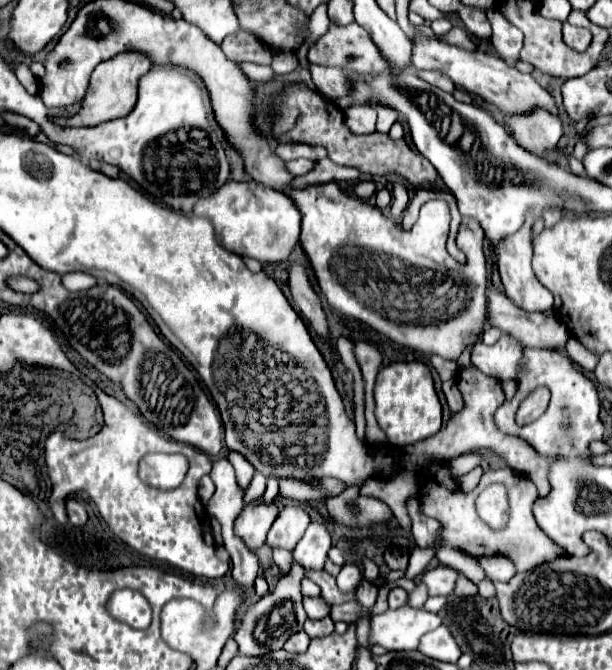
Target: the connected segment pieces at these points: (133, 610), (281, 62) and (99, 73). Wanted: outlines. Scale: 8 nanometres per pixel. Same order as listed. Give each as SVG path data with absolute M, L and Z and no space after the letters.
M117 590L111 596L109 612L131 628L143 630L151 624L151 606L147 598L135 590Z
M273 50L273 62L271 62L271 68L275 70L275 74L289 74L293 72L295 68L299 66L299 60L293 52L287 52L287 50Z
M123 52L99 64L91 74L87 94L81 100L81 110L71 118L55 118L55 122L59 126L97 126L101 122L127 116L137 102L137 82L151 66L151 60L139 52Z

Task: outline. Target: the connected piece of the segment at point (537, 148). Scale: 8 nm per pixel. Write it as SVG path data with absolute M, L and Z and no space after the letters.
M533 112L531 116L511 116L507 126L513 130L515 140L529 152L547 158L547 152L553 150L563 136L563 124L557 116L549 112Z

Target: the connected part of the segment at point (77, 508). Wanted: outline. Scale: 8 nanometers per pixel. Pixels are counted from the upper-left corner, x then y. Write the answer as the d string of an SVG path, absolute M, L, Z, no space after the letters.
M67 500L67 514L69 514L69 522L73 526L85 526L87 522L87 510L81 502L77 500Z

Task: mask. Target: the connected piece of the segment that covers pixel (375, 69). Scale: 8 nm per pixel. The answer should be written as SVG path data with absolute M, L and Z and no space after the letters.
M351 22L347 26L337 26L331 24L329 30L317 38L313 44L309 44L309 62L311 64L319 64L319 66L335 66L335 68L343 68L347 72L361 72L361 74L381 74L381 72L389 72L389 64L387 60L383 60L381 52L375 48L373 40L367 36L367 32Z

